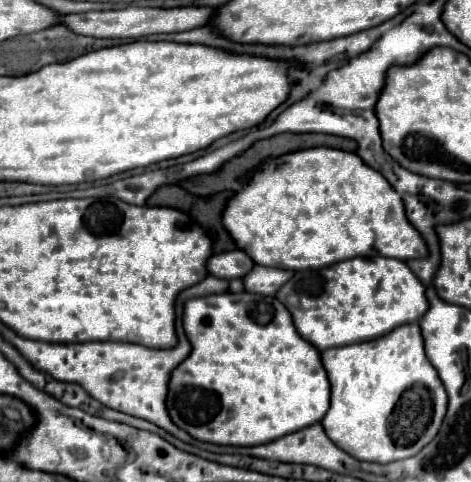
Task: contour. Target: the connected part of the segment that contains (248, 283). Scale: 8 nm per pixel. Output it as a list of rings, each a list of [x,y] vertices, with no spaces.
[[[255,266],[243,280],[245,288],[255,294],[263,296],[275,296],[277,290],[293,276],[291,270],[279,270],[279,268],[267,268],[267,266]]]

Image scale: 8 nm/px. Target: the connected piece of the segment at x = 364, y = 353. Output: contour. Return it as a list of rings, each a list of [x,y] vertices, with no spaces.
[[[419,324],[395,328],[395,332],[369,342],[323,350],[321,360],[331,382],[331,406],[321,424],[327,436],[347,454],[363,462],[389,464],[415,456],[437,436],[447,412],[447,394],[437,370],[425,354],[425,340]]]

